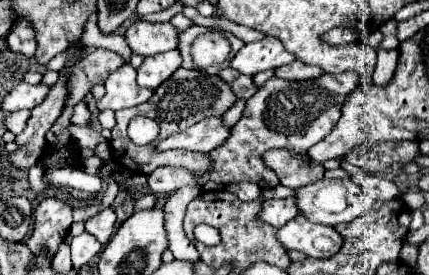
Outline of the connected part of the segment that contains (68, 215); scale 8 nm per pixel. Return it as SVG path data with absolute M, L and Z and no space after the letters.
M58 195L44 199L36 207L32 235L26 241L34 255L38 255L42 249L46 249L50 257L56 255L58 245L72 225L72 209L72 203Z

